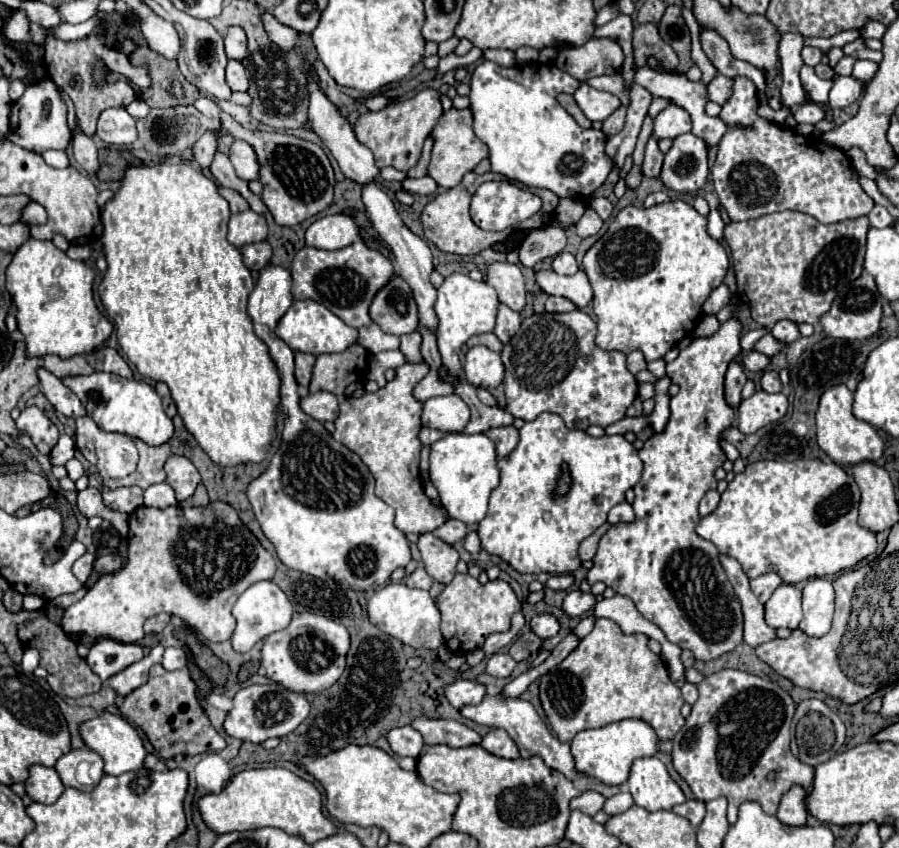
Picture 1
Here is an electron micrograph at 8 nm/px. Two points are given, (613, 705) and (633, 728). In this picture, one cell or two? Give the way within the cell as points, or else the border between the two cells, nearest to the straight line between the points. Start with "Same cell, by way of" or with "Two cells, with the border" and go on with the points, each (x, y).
Two cells, with the border (570, 743), (583, 730), (602, 728), (607, 724), (611, 724), (611, 722), (618, 722), (627, 718), (640, 718), (648, 722), (655, 729), (659, 740)

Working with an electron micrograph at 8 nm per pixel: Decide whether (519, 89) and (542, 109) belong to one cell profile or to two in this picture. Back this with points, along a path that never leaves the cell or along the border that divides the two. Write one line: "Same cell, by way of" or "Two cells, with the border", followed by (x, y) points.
Same cell, by way of (529, 102)

